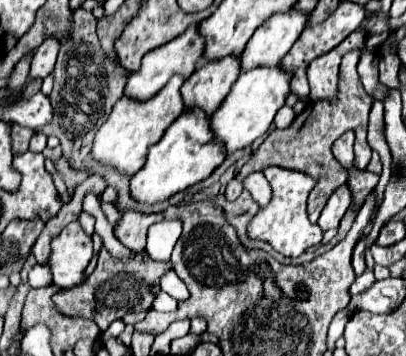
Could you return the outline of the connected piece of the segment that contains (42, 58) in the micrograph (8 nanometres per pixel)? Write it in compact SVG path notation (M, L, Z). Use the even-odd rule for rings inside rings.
M47 38L33 54L31 60L31 70L29 70L29 78L47 78L53 72L55 60L57 60L57 52L59 52L59 42L55 38Z

